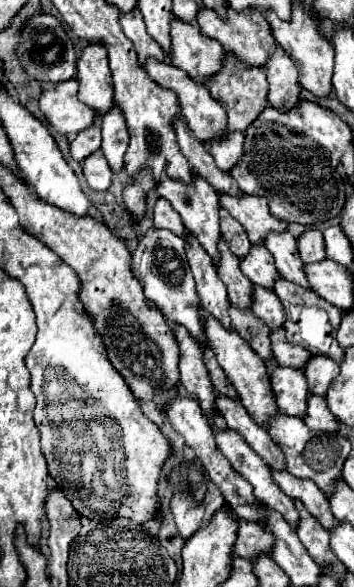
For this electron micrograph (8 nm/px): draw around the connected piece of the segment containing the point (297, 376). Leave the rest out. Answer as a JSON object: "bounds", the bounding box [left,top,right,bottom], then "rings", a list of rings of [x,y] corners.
{"bounds":[271,367,309,417],"rings":[[[275,367],[271,375],[271,385],[281,413],[293,417],[305,415],[309,389],[303,371],[295,371],[293,367]]]}

